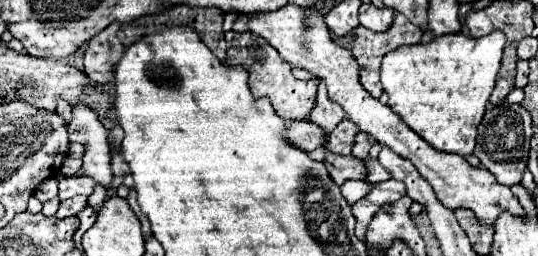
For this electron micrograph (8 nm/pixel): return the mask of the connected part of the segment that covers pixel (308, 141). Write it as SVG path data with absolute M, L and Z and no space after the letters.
M291 122L287 126L287 142L305 152L321 148L323 140L323 130L313 122Z

